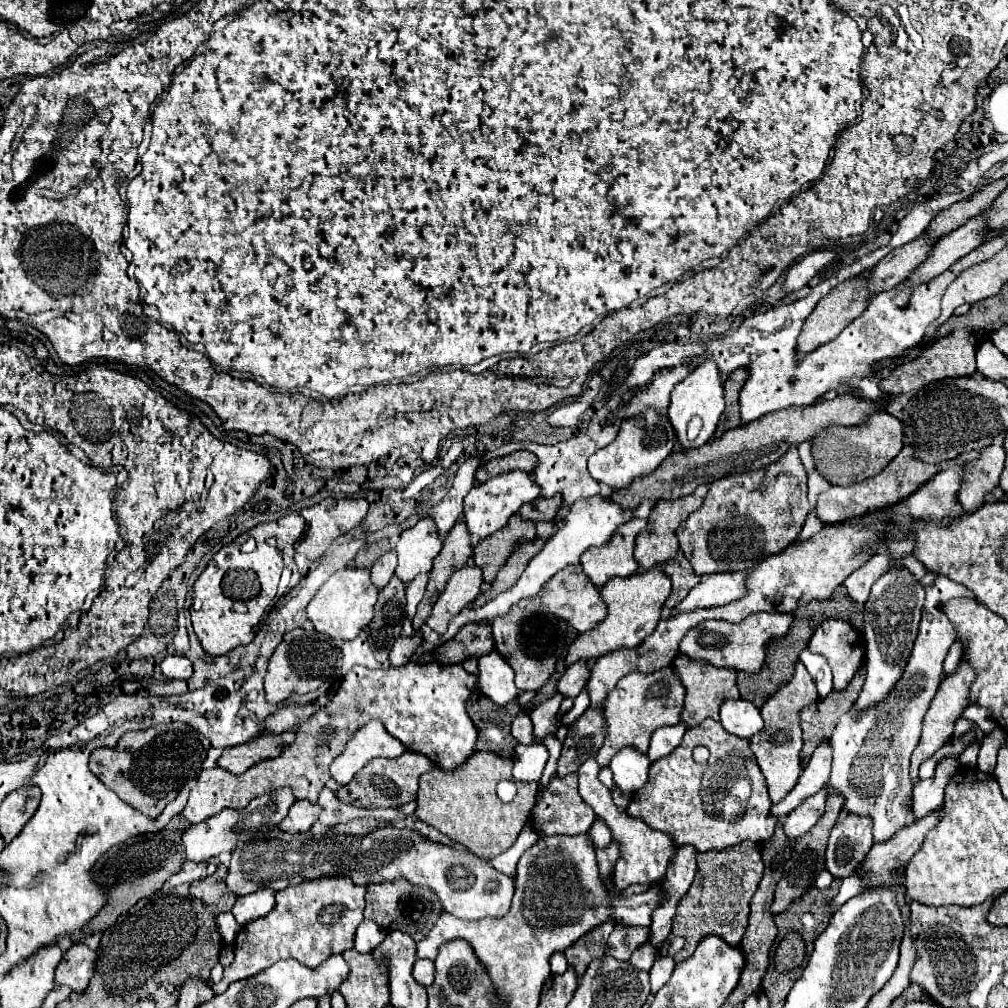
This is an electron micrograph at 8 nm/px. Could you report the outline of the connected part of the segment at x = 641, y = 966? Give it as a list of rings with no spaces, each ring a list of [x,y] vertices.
[[[644,942],[644,944],[638,948],[638,952],[632,954],[630,964],[634,964],[634,968],[638,968],[638,970],[646,970],[646,972],[648,972],[658,956],[660,956],[658,948],[652,946],[650,942]]]

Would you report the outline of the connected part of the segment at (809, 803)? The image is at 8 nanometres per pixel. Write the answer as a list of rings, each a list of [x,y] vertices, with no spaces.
[[[824,786],[820,792],[808,796],[798,808],[794,808],[790,814],[784,816],[784,830],[790,840],[796,840],[804,836],[824,814],[824,804],[828,800],[828,786]]]

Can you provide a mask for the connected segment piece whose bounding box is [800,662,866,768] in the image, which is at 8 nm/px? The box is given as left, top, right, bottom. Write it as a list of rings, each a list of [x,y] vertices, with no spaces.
[[[866,662],[860,666],[858,676],[854,676],[844,690],[832,690],[828,698],[812,702],[804,710],[800,710],[800,726],[804,732],[804,746],[800,752],[802,768],[806,768],[806,764],[810,762],[812,752],[822,742],[830,740],[838,722],[838,716],[842,716],[842,712],[848,712],[854,706],[864,686],[864,678],[866,678]]]

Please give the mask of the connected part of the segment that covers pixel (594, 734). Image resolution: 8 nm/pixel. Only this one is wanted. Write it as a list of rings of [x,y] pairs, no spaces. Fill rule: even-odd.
[[[586,710],[568,730],[568,736],[562,744],[562,754],[558,758],[556,776],[572,774],[580,768],[582,762],[594,758],[602,746],[606,734],[606,722],[602,722],[600,710]]]

